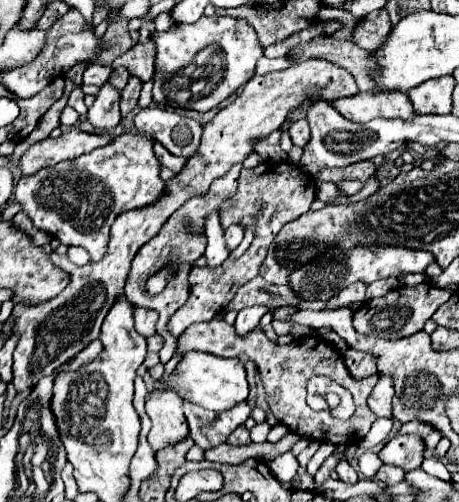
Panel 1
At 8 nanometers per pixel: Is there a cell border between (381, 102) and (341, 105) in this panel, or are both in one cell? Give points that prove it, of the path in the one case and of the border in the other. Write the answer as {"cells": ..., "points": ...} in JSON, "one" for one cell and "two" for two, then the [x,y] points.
{"cells":"one","points":[[361,105]]}

